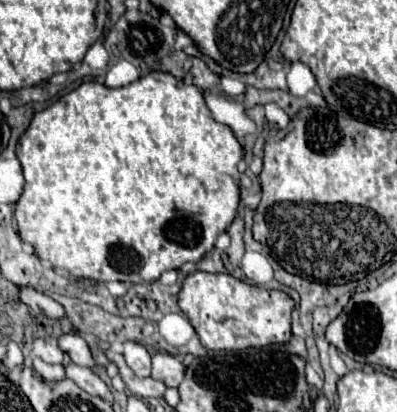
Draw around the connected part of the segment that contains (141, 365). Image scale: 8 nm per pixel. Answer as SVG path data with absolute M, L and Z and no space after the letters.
M138 342L124 344L124 360L136 376L150 376L150 352Z

